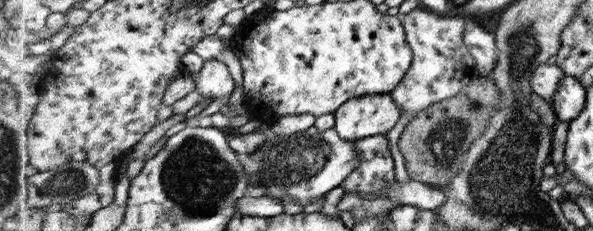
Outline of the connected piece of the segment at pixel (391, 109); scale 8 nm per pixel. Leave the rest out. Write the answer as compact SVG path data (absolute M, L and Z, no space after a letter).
M388 93L354 97L333 113L334 127L342 139L356 142L361 138L386 135L401 113Z

